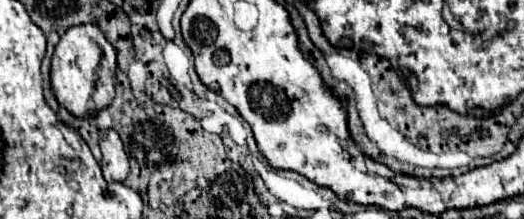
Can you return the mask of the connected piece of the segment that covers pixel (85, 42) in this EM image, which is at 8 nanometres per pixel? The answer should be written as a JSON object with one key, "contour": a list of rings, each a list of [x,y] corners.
{"contour":[[[98,25],[70,27],[58,41],[52,55],[52,93],[74,117],[92,117],[108,107],[114,99],[112,75],[116,73],[116,49],[104,37]]]}

